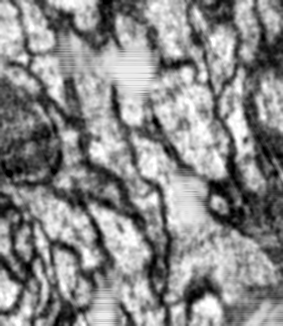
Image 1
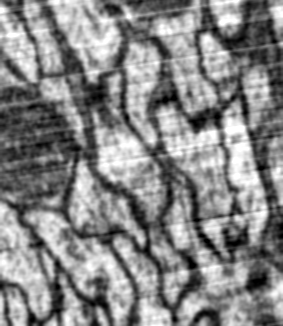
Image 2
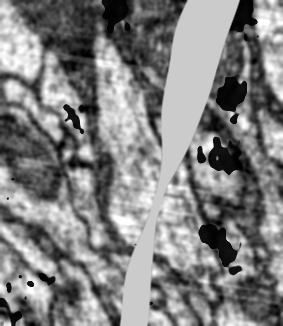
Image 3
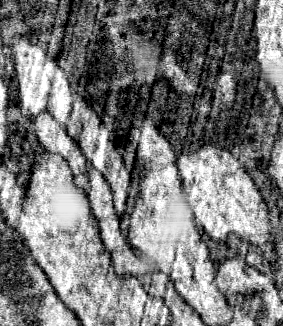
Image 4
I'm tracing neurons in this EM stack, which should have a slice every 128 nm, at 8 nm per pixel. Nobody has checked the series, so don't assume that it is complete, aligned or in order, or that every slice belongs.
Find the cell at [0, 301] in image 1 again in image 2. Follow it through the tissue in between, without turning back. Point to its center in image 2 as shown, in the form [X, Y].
[19, 313]

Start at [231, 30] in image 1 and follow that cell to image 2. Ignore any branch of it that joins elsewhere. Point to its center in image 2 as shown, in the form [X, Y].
[221, 66]

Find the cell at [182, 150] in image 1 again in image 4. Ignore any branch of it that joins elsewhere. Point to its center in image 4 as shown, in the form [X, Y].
[261, 325]

